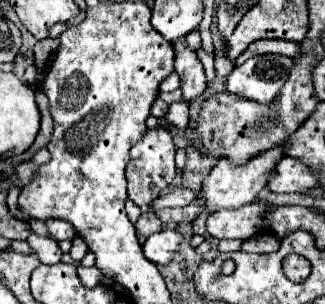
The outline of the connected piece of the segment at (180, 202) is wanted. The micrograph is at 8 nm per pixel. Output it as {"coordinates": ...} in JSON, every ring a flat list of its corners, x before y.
{"coordinates":[[182,187,182,189,174,189,172,193,168,193,164,197,158,197,151,208,153,212,157,212,165,207,184,207,184,205,190,205,194,199,196,199,196,191]]}

